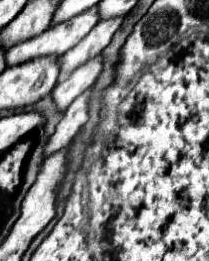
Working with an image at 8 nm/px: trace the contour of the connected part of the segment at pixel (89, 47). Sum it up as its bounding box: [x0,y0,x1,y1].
[60,17,124,77]

